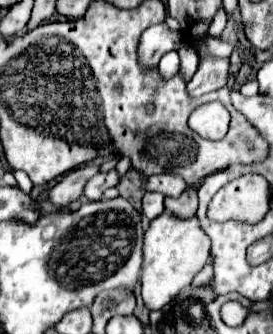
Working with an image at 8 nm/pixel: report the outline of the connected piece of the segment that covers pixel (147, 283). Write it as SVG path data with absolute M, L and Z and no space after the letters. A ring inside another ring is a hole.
M163 211L149 223L143 239L143 301L147 309L165 307L181 289L189 287L193 277L209 259L209 237L203 233L199 219L181 219Z

